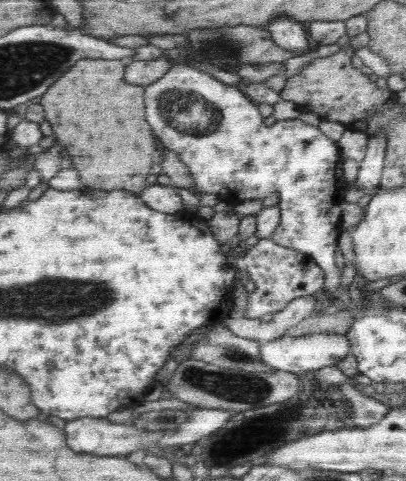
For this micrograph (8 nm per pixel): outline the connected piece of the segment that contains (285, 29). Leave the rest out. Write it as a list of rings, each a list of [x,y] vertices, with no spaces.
[[[289,17],[275,19],[269,25],[269,31],[271,31],[271,39],[281,49],[306,54],[315,47],[308,32]]]

